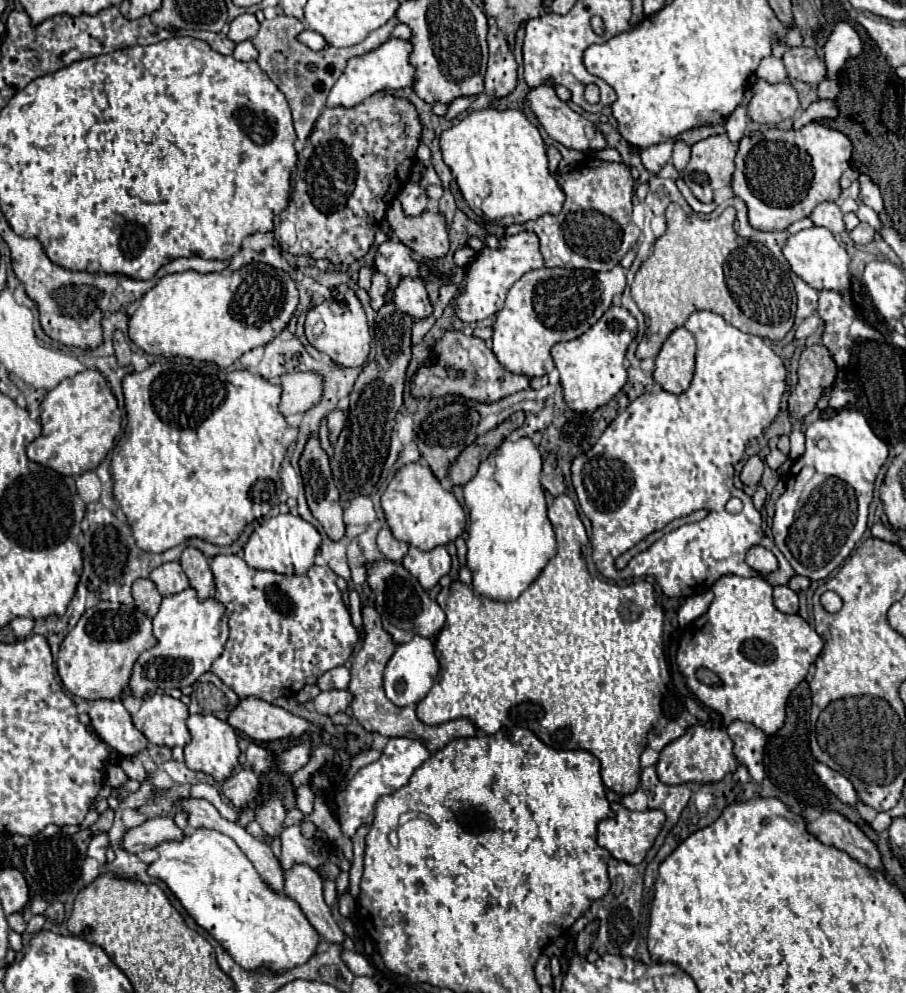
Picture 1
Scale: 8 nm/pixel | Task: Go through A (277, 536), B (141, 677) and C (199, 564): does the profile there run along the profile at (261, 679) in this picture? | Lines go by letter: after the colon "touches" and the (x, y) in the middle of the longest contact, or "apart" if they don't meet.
A: touches (273, 571)
B: touches (228, 629)
C: touches (212, 576)

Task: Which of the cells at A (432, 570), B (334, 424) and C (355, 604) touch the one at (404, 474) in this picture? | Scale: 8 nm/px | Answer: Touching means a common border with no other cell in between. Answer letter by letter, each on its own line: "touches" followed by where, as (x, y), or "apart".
A: touches (428, 549)
B: apart
C: apart

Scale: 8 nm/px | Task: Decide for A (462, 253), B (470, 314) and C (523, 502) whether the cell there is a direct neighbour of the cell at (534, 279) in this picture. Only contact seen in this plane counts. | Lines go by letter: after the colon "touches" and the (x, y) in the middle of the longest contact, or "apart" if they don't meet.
A: apart
B: touches (514, 283)
C: apart

